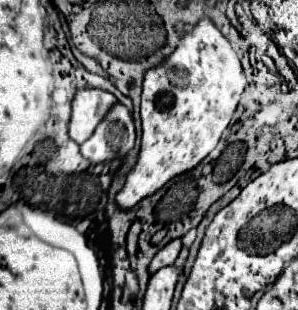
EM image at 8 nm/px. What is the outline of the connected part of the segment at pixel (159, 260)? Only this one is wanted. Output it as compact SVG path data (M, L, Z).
M181 239L169 241L169 243L153 257L153 261L151 261L151 265L149 265L149 273L155 273L157 269L161 269L161 265L171 265L171 263L177 259L179 251L181 251Z

